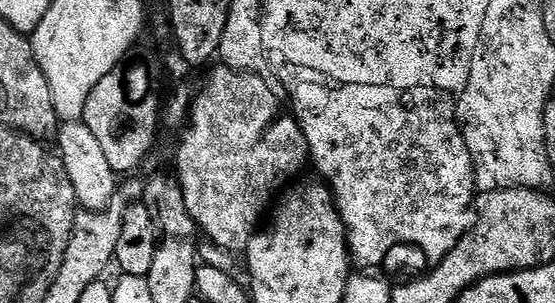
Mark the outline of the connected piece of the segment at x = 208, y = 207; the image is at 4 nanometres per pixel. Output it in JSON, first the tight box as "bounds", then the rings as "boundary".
{"bounds":[174,63,309,255],"boundary":[[[222,63],[215,67],[194,94],[191,115],[182,130],[179,150],[175,153],[174,172],[183,192],[185,207],[195,220],[196,230],[202,236],[204,233],[207,236],[204,238],[210,244],[221,247],[229,254],[238,255],[246,250],[247,244],[260,228],[277,191],[302,174],[299,172],[303,164],[308,164],[309,154],[299,122],[288,112],[284,102],[269,91],[265,80],[245,70],[233,70]]]}

